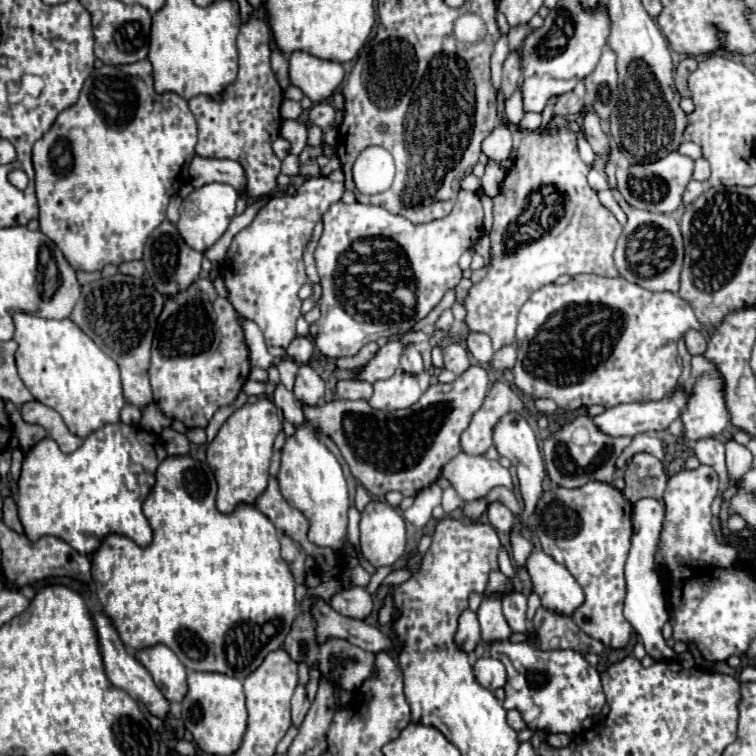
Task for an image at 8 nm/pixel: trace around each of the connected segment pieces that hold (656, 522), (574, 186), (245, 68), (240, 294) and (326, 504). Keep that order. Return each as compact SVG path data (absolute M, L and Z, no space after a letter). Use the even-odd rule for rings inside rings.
M640 499L632 505L632 547L626 561L626 603L624 603L624 617L630 621L634 631L642 637L646 653L654 661L666 661L674 655L674 651L666 645L662 637L662 627L668 621L668 601L664 589L662 571L656 567L656 543L660 539L660 527L664 519L664 503L656 499Z
M556 127L554 131L536 129L524 133L518 157L508 169L500 193L492 199L492 261L488 273L480 283L472 285L464 301L468 329L486 333L496 351L516 341L516 315L532 291L554 283L560 275L618 275L612 263L612 251L622 225L614 213L598 201L598 193L586 181L588 171L578 155L576 135L570 129ZM540 183L556 183L558 193L562 193L560 205L554 205L554 213L528 213L528 191L540 187Z
M264 5L256 7L248 21L240 25L238 55L240 69L234 83L222 91L222 99L216 101L206 95L192 97L188 101L190 111L198 123L196 155L214 159L238 161L246 171L246 191L250 199L258 199L274 193L276 177L280 175L280 159L272 151L272 141L280 135L280 103L282 89L270 67L270 27L266 21Z
M328 177L306 179L294 197L276 193L274 199L260 209L254 221L232 239L226 251L220 277L228 289L228 301L242 317L260 327L268 347L274 345L286 349L296 337L296 321L302 315L298 291L304 283L308 283L302 251L310 241L314 225L332 203L340 201L342 193L344 183L334 183Z
M296 427L296 435L286 439L282 449L282 465L278 471L278 483L284 499L300 509L308 519L308 539L318 547L328 547L338 555L344 553L346 525L348 525L348 487L342 475L342 467L336 457L326 449L322 441L310 431L310 427Z

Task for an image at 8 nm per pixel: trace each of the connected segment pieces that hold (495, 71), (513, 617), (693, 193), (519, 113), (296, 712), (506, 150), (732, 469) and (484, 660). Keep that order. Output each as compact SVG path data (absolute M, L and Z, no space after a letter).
M502 35L500 41L496 43L494 55L492 55L492 85L496 89L496 93L500 91L500 83L502 83L502 63L506 59L508 53L508 39Z
M514 591L512 595L504 597L504 617L514 633L526 633L526 595L520 591Z
M690 181L688 187L686 187L686 191L684 191L684 203L686 203L686 205L692 203L694 199L698 199L698 197L702 195L702 191L704 191L704 183L700 183L700 181Z
M520 83L518 89L506 99L506 113L504 113L506 121L510 125L518 125L520 119L524 117L524 101L522 101L522 93L520 93Z
M298 685L294 695L292 695L292 725L298 727L304 719L304 715L308 713L308 707L310 707L310 701L306 699L306 689L304 685Z
M502 119L498 123L498 127L484 139L481 146L482 152L488 157L492 157L494 161L504 161L510 155L512 149L512 129L510 125Z
M730 439L726 443L726 465L728 465L730 477L736 481L752 467L752 453L744 445Z
M480 657L474 665L474 677L488 691L496 691L506 685L506 669L494 657Z

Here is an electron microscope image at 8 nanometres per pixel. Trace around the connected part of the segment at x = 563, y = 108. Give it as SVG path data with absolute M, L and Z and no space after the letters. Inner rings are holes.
M580 81L570 93L564 93L560 99L558 99L558 103L556 103L556 107L554 107L554 111L558 113L558 115L564 115L564 117L568 117L568 115L572 115L572 113L578 113L580 109L582 109L582 105L584 105L584 83Z

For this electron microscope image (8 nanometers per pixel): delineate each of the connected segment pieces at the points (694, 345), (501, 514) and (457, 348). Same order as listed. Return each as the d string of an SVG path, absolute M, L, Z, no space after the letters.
M688 331L684 341L686 341L686 349L688 349L690 355L704 355L706 339L704 339L704 335L700 331Z
M492 503L486 511L490 525L500 533L500 535L508 535L510 527L512 527L512 511L508 507L504 507L502 503Z
M458 341L448 343L442 347L442 353L444 353L444 369L462 375L470 367L470 355L462 343Z

